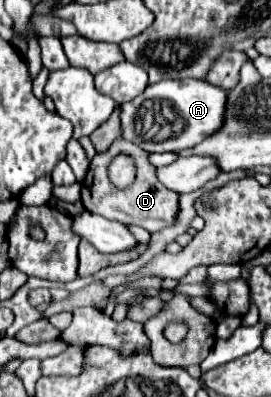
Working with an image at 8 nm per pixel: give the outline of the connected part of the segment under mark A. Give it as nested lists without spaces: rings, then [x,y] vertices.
[[[160,80],[146,86],[138,98],[120,104],[122,138],[138,144],[146,152],[174,152],[190,148],[222,126],[224,104],[226,90],[210,86],[204,80]]]

